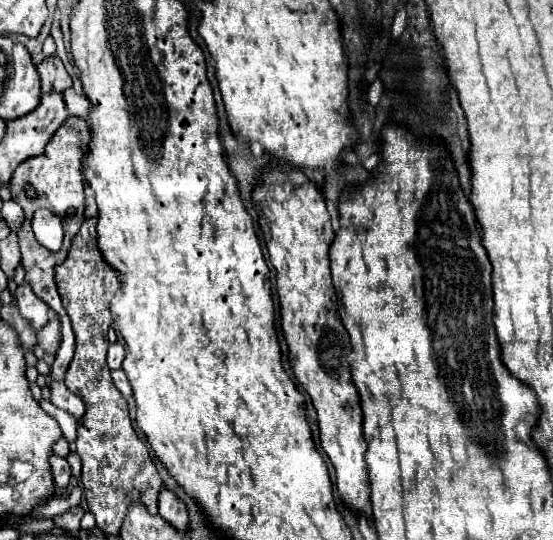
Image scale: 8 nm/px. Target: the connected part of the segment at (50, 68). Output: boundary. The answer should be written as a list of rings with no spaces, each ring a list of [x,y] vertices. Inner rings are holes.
[[[50,56],[50,58],[44,58],[38,66],[38,72],[40,72],[40,78],[42,78],[42,92],[48,94],[48,92],[64,92],[72,86],[72,78],[70,74],[66,72],[62,60],[58,56]]]

